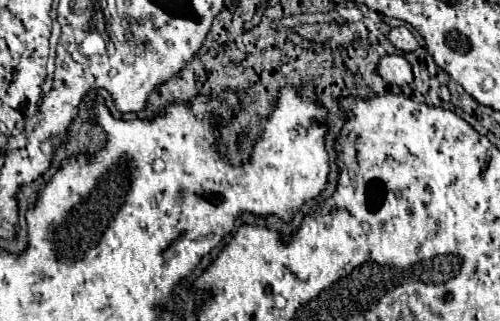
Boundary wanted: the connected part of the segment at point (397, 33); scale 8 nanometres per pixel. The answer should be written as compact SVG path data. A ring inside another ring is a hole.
M400 26L400 28L392 28L390 34L388 34L392 46L400 52L414 52L418 48L418 40L414 38L414 34L406 28L406 26Z

